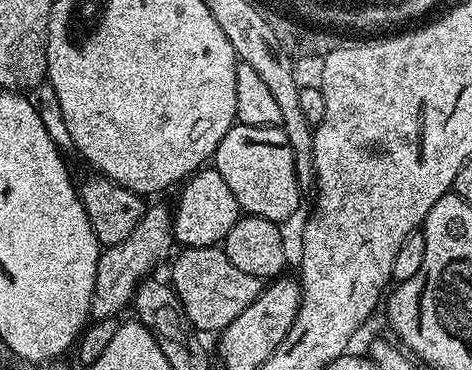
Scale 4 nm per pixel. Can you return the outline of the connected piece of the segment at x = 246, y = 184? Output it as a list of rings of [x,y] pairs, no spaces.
[[[235,124],[233,128],[220,140],[212,159],[213,169],[224,176],[232,196],[236,196],[236,204],[243,215],[255,214],[264,220],[285,223],[285,218],[290,218],[298,210],[298,181],[294,171],[294,157],[292,148],[288,144],[288,136],[276,126],[243,126]]]

